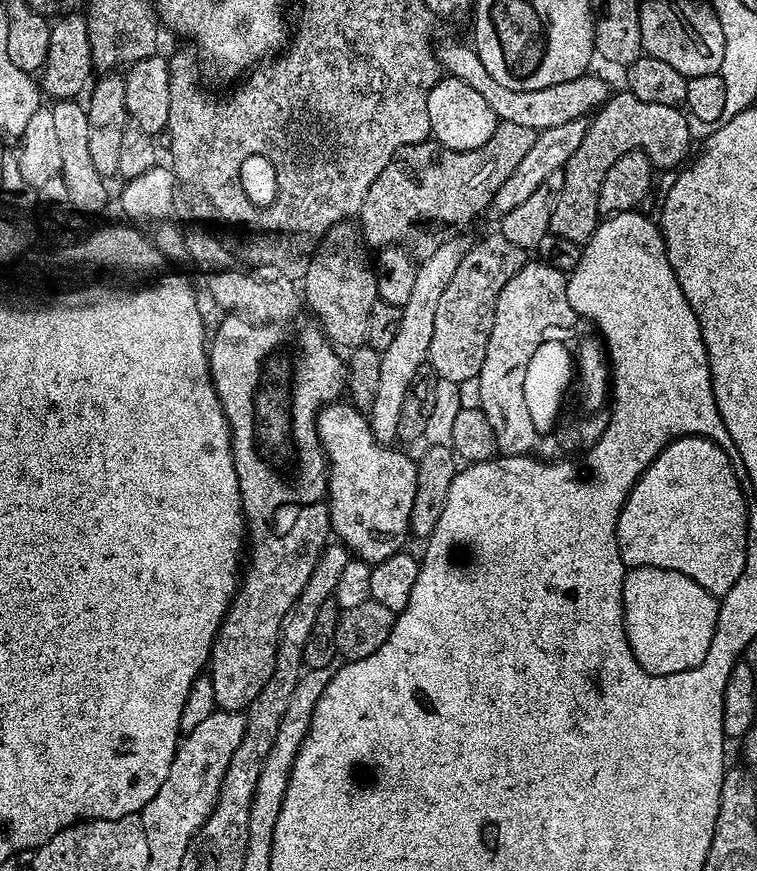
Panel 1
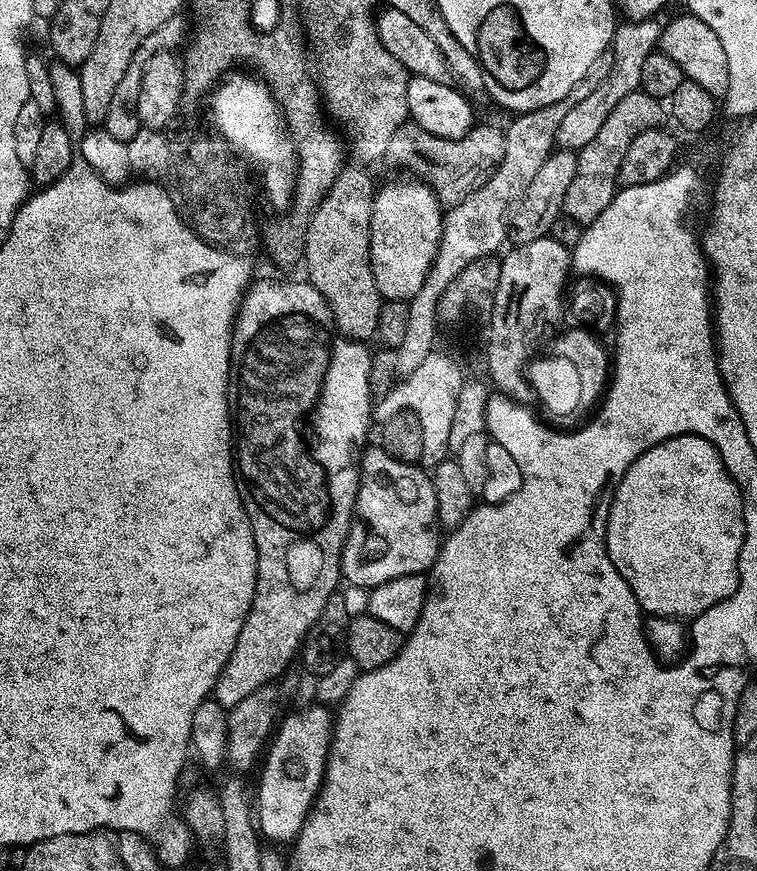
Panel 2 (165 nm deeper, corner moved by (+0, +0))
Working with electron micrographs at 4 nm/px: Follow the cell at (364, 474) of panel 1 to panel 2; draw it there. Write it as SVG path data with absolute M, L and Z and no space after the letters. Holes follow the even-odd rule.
M380 446L359 457L360 489L356 510L340 559L343 579L349 585L374 589L390 578L424 574L438 558L442 529L436 519L432 477L415 463L399 461Z

